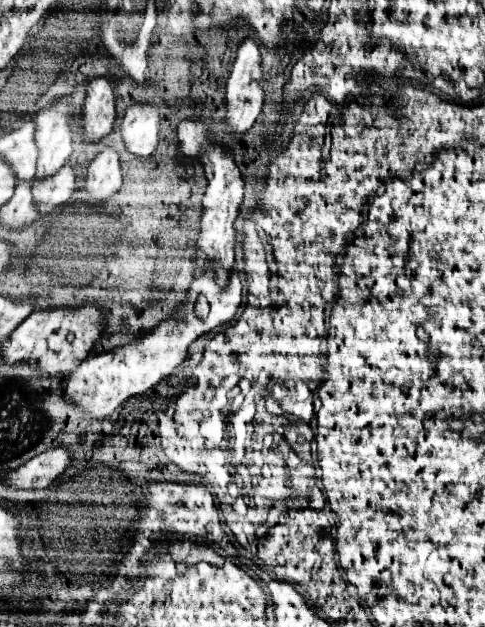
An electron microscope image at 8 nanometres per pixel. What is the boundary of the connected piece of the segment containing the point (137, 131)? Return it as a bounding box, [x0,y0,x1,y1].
[122,104,158,158]

